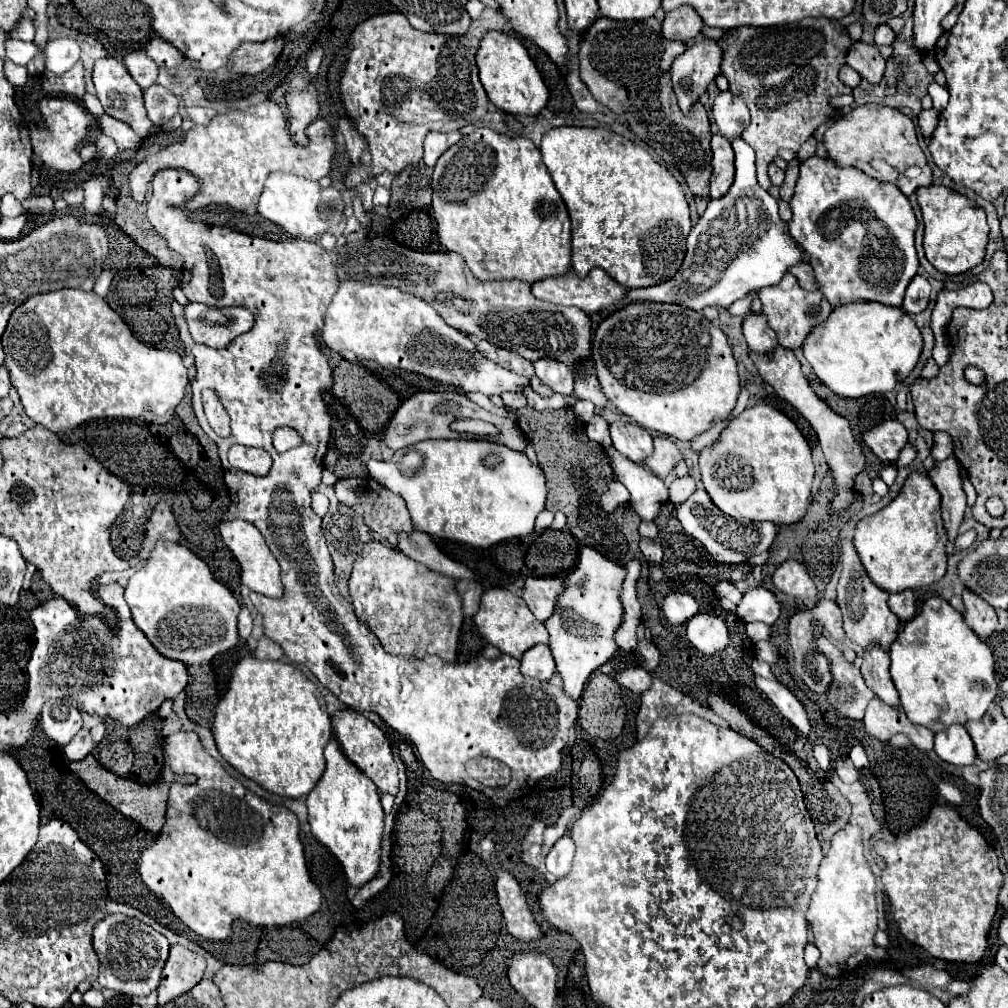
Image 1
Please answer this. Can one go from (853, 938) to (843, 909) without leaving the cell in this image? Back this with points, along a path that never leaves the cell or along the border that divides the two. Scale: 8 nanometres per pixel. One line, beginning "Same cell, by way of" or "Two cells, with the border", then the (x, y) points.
Same cell, by way of (847, 931), (855, 924)

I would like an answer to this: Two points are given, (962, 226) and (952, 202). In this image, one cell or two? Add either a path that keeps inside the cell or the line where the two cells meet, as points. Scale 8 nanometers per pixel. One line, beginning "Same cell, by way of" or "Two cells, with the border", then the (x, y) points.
Same cell, by way of (957, 224)

